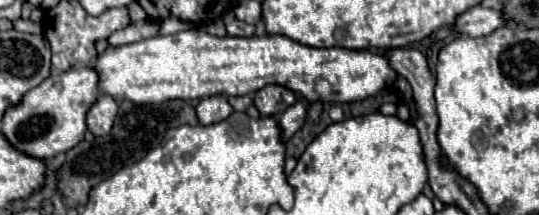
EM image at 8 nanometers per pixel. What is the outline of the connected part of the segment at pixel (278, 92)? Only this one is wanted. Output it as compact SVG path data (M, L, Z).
M271 84L255 94L255 108L261 116L277 116L279 112L285 112L291 104L295 104L295 100L297 98L289 88Z

